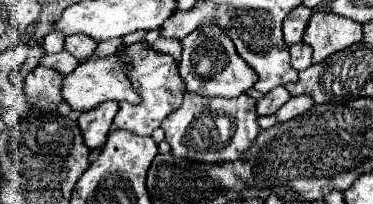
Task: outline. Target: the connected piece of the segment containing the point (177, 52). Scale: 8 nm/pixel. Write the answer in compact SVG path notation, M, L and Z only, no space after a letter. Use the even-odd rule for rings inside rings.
M163 36L158 37L153 43L153 48L157 50L157 52L161 52L163 54L170 54L177 60L179 64L181 60L181 45L178 40L172 38L166 38ZM157 46L157 48L156 48Z

